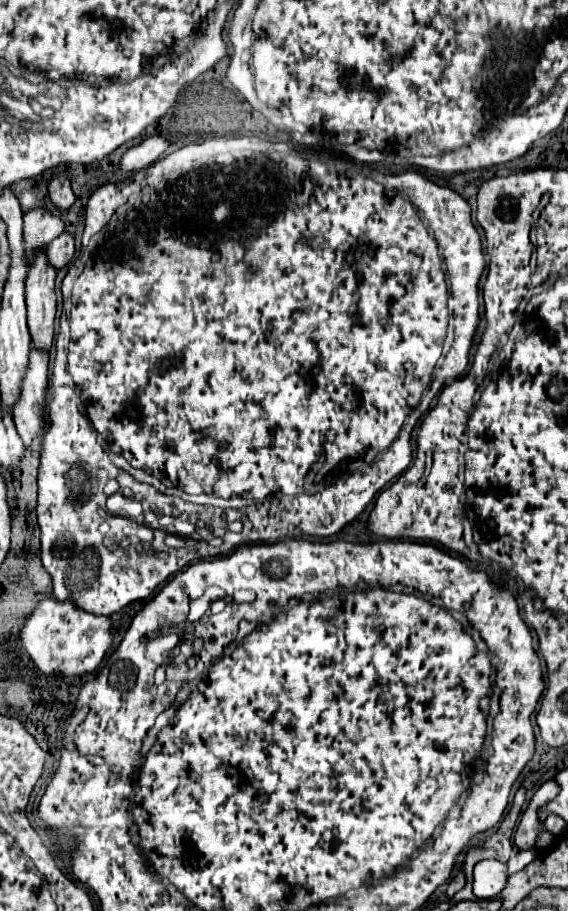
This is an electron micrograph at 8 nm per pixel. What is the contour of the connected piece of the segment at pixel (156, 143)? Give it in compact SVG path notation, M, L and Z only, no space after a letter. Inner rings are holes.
M150 136L142 140L138 146L132 146L130 150L124 152L120 160L120 170L122 172L132 172L132 170L142 170L156 162L162 152L168 148L168 140L162 136Z

